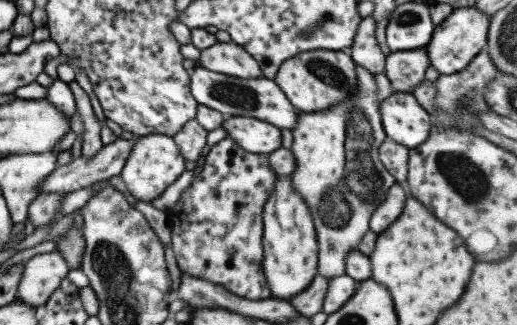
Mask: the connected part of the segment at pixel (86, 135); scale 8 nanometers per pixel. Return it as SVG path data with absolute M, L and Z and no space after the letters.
M74 79L68 82L70 89L76 99L77 111L80 113L80 119L84 123L83 127L83 141L81 155L90 158L102 148L101 129L103 128L92 110L90 98L88 94L80 87L78 82Z

